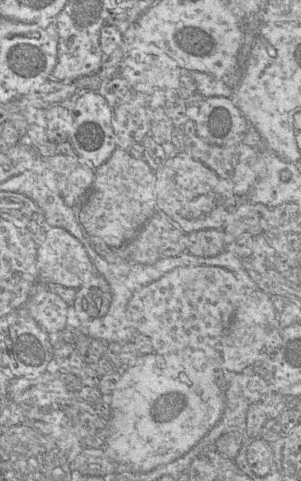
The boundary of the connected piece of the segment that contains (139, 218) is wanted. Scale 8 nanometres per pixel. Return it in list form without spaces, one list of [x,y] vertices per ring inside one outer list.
[[[117,148],[110,158],[95,170],[93,185],[77,209],[78,221],[87,236],[102,239],[112,249],[121,249],[131,241],[157,209],[156,174],[144,159],[132,157],[127,150]]]

